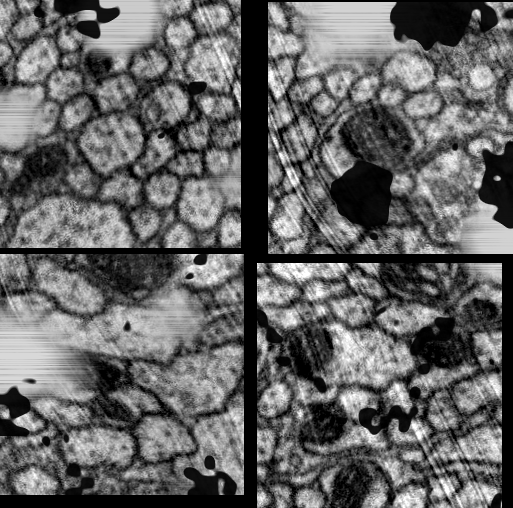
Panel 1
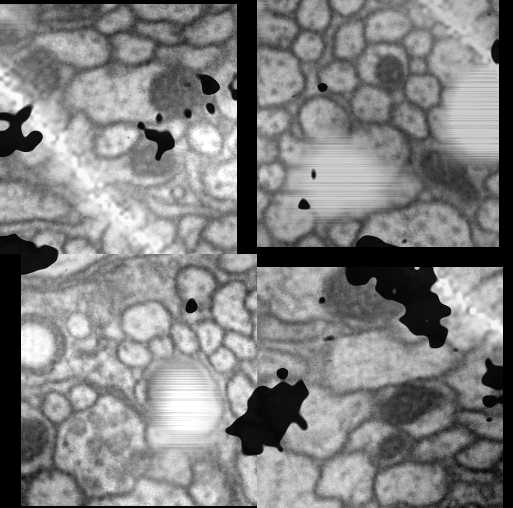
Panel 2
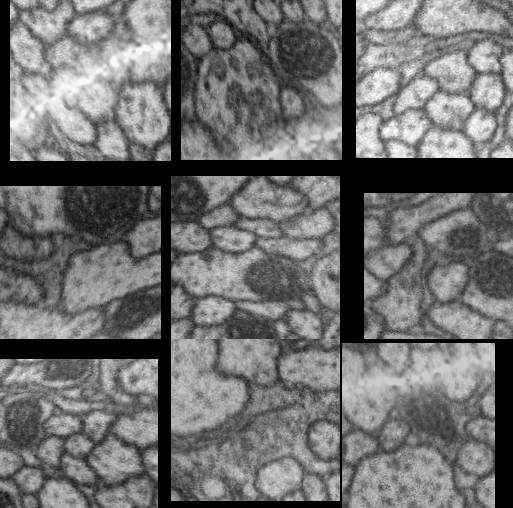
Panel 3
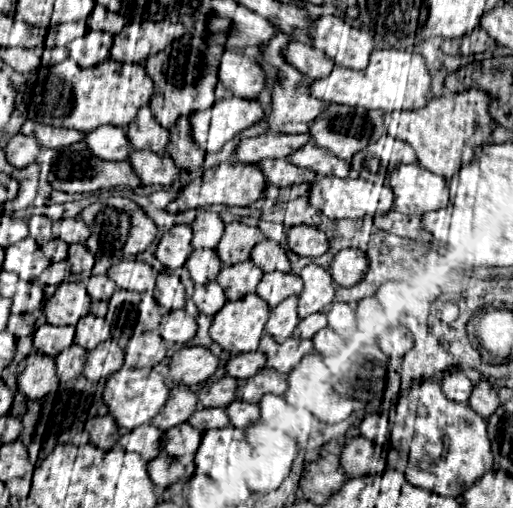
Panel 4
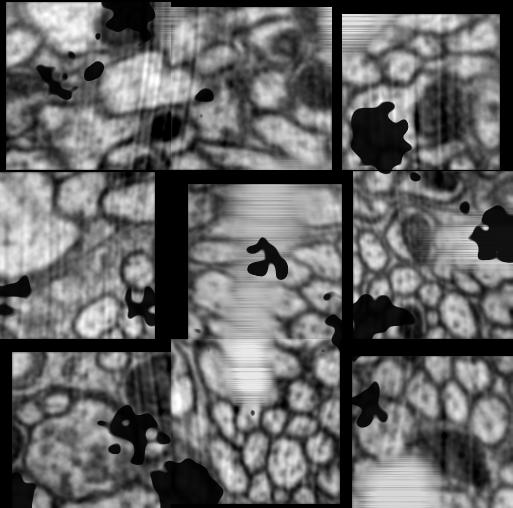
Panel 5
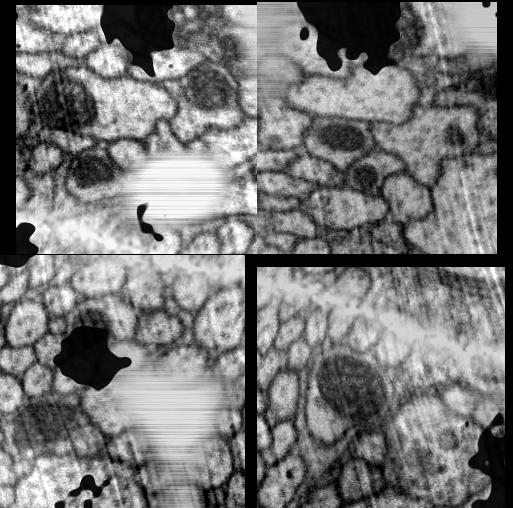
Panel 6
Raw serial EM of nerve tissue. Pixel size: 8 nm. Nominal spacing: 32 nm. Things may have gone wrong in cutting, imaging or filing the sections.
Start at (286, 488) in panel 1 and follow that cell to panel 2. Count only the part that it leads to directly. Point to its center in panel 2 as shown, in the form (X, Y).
(190, 228)

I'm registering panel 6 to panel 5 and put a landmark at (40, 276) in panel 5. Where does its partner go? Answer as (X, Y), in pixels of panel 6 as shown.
(457, 281)

